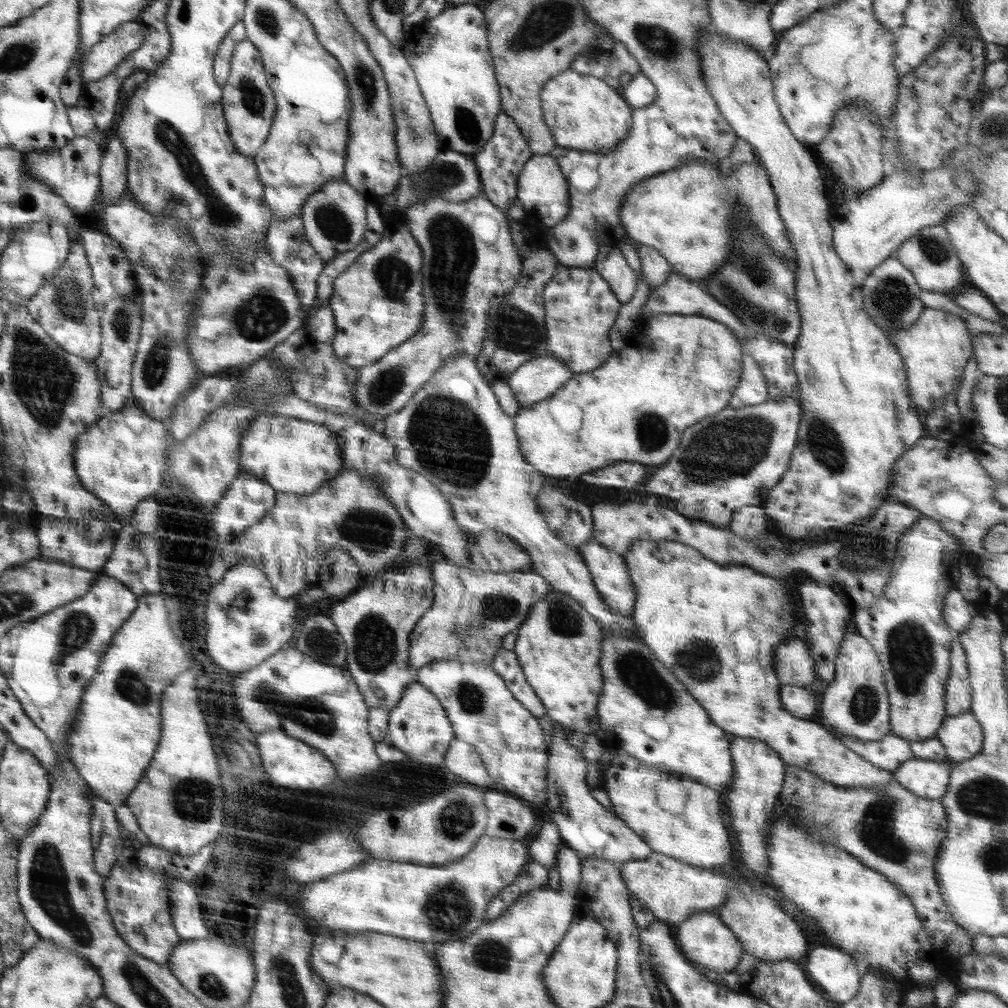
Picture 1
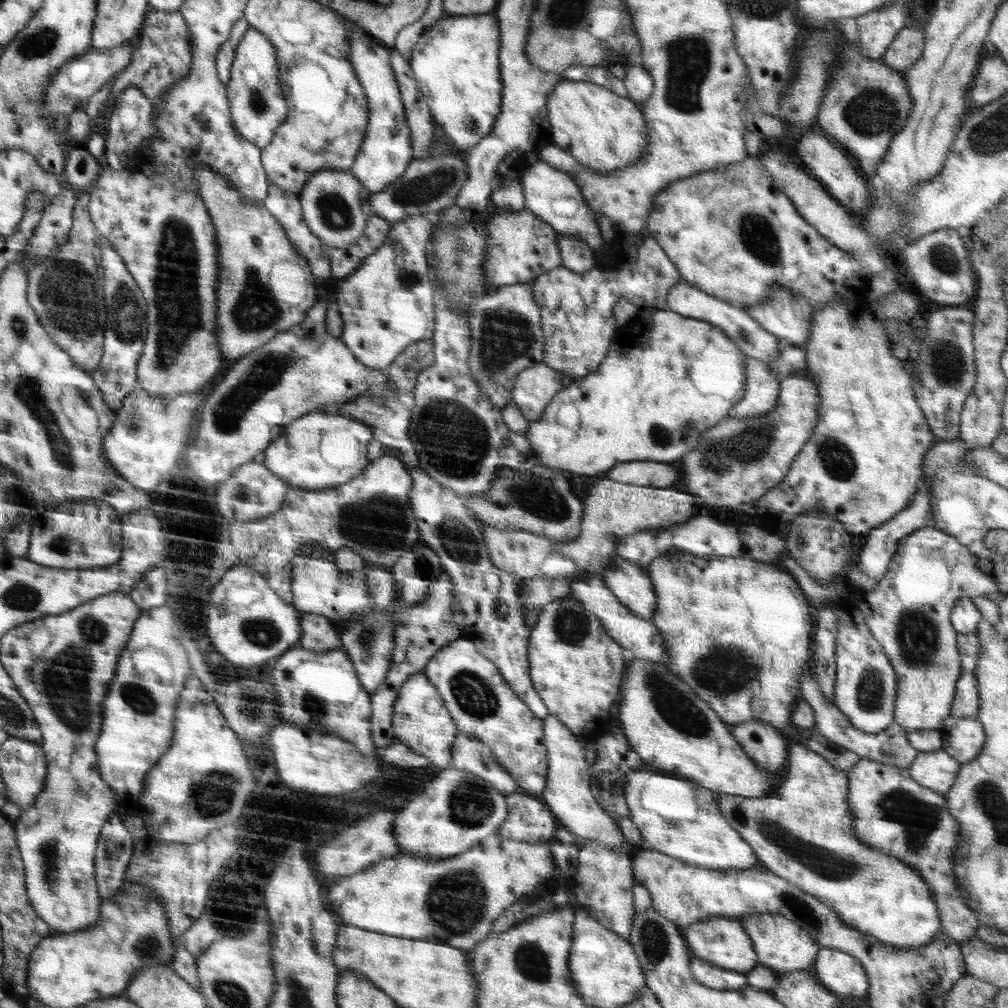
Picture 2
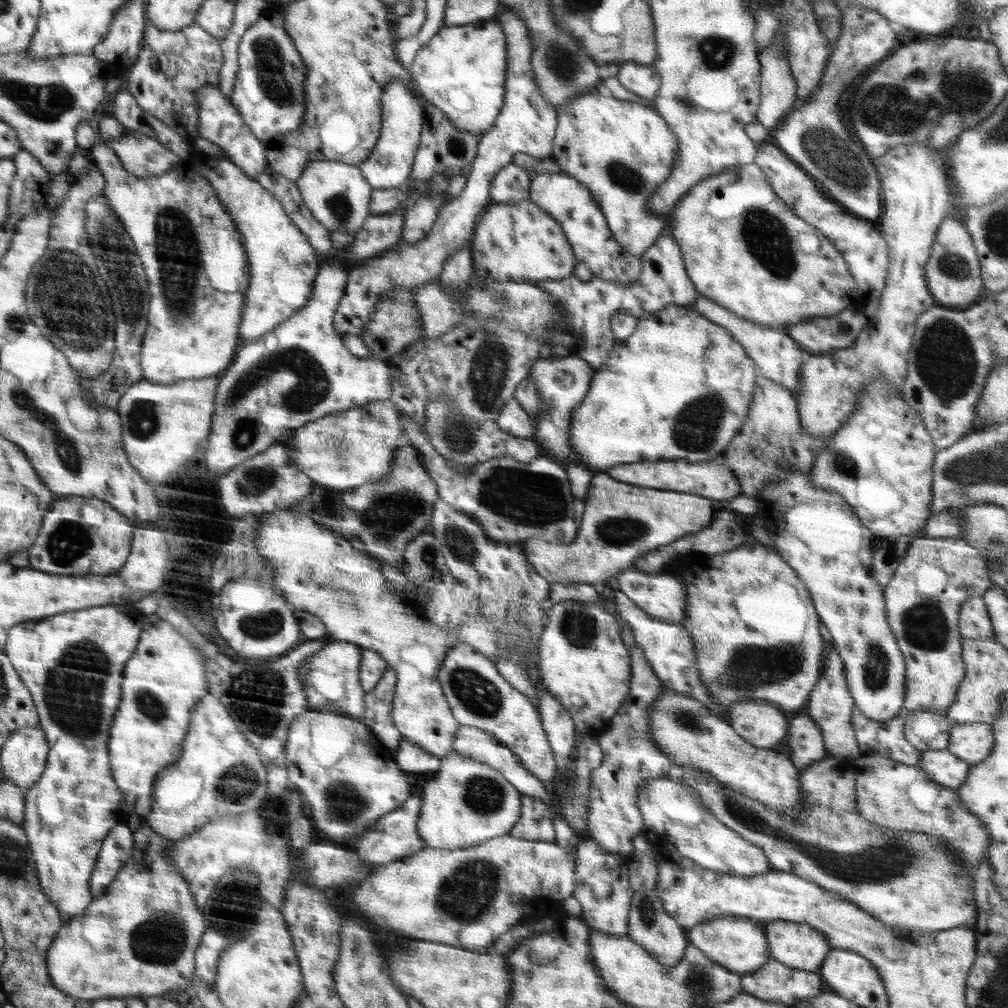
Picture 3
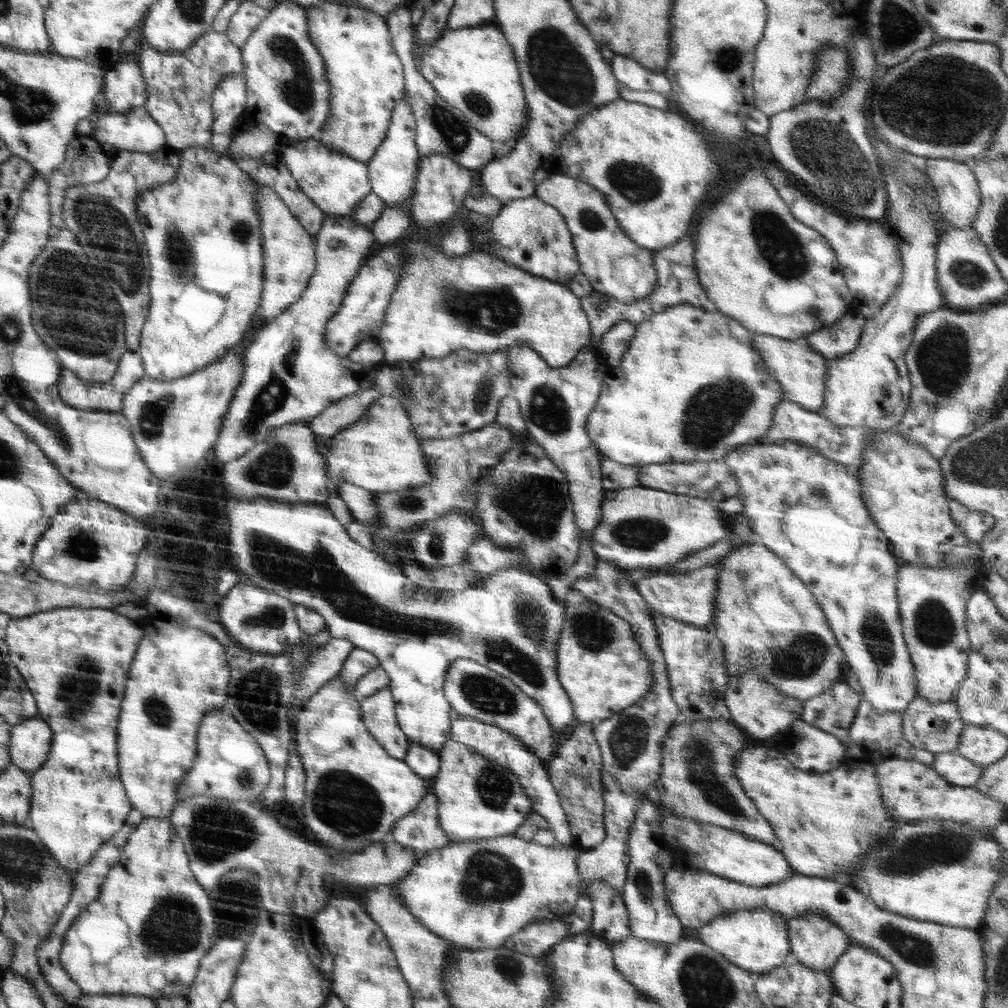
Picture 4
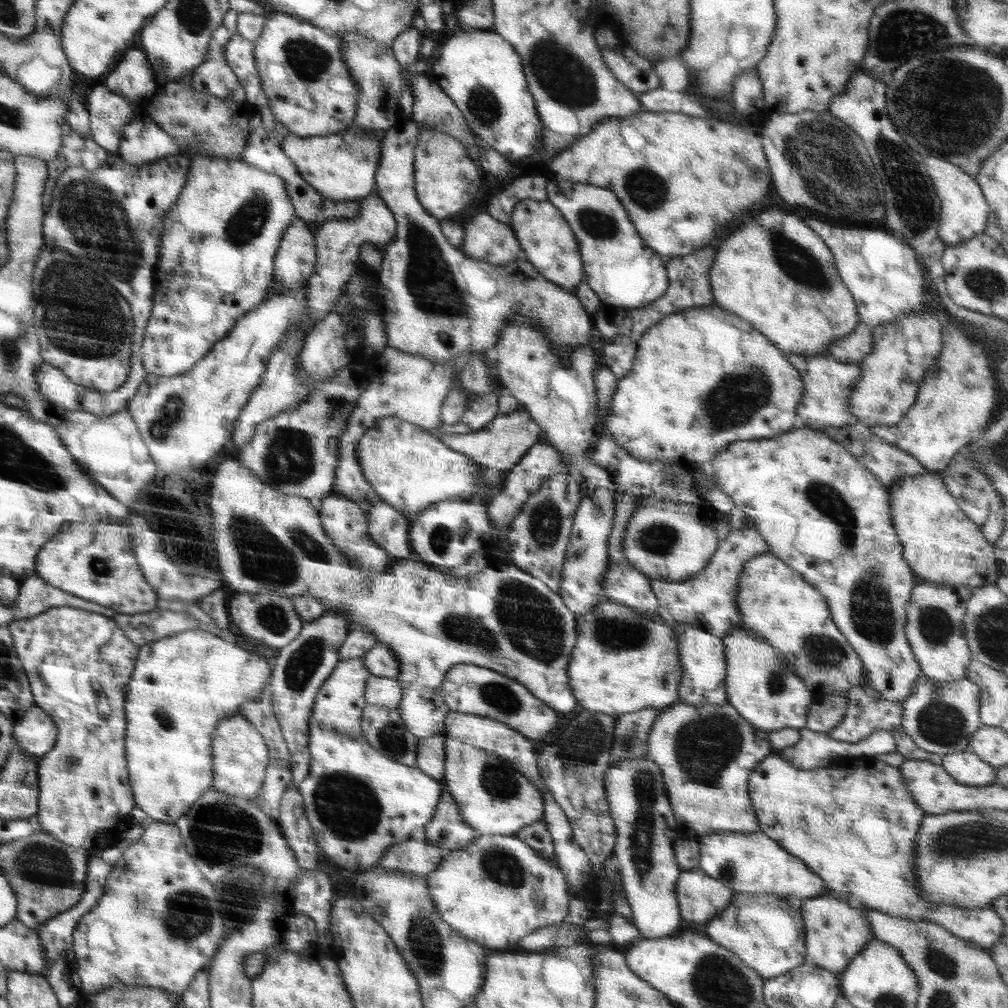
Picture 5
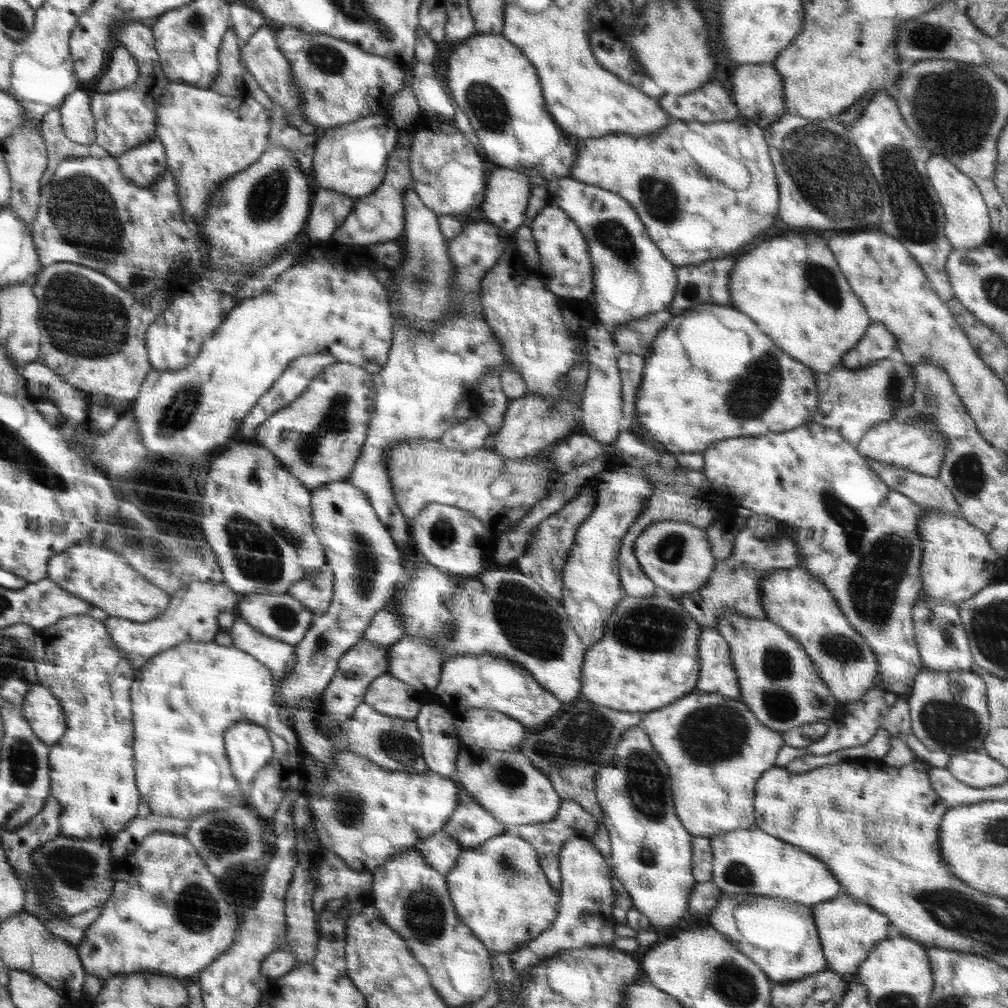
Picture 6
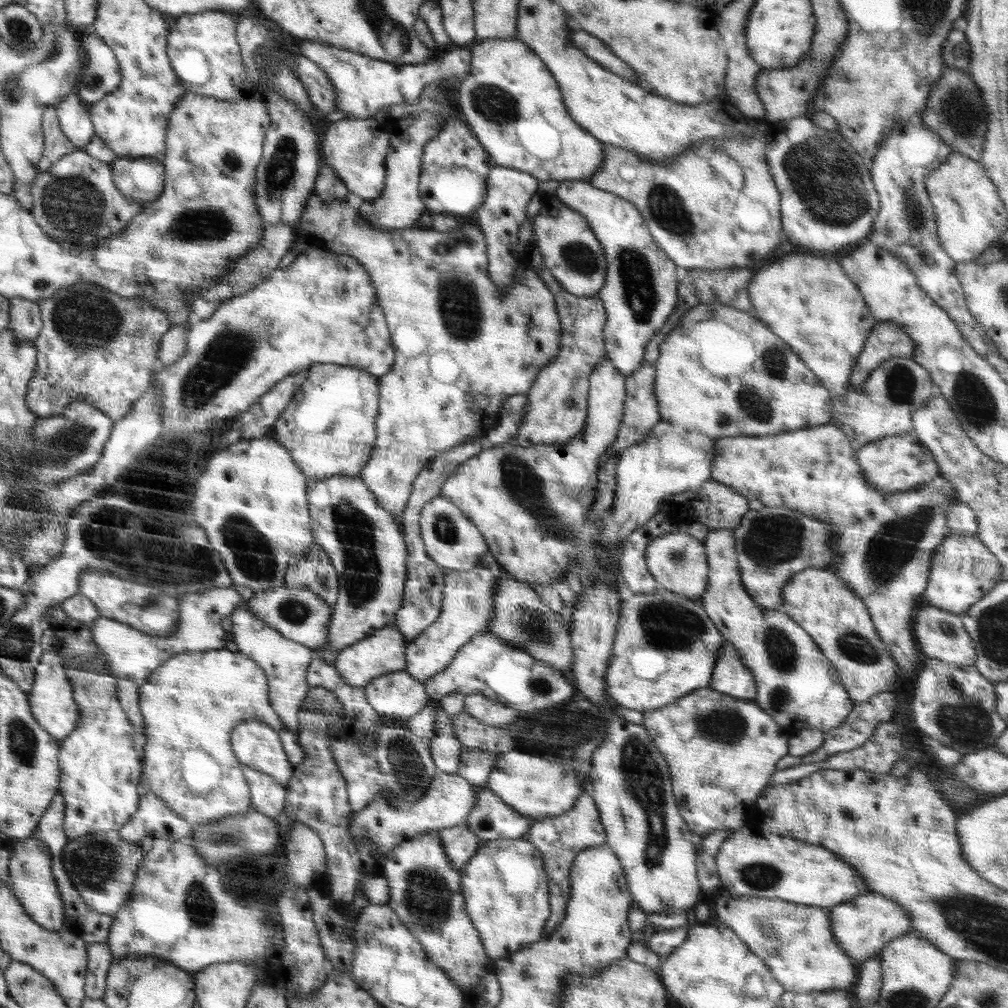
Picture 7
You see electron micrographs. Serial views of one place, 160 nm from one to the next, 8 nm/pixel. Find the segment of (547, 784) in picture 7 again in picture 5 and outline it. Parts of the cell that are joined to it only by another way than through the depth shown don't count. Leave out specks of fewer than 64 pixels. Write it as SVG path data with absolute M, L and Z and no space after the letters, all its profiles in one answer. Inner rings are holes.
M458 739L445 740L443 783L461 810L465 824L480 835L515 835L527 824L543 818L542 788L518 772L507 759Z

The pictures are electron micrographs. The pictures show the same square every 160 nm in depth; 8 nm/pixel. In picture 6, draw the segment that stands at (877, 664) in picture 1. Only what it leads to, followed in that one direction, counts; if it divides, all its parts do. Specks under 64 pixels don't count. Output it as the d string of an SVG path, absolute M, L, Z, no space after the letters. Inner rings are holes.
M807 423L799 428L791 429L790 431L766 434L766 436L750 436L750 437L734 437L731 439L718 440L710 445L702 452L705 460L703 473L710 482L711 489L722 496L729 496L742 508L749 508L753 513L765 514L776 520L780 520L790 528L791 536L797 546L799 546L799 555L802 560L799 567L802 570L809 571L813 576L816 576L822 584L829 588L833 597L837 600L838 606L841 608L842 614L849 620L849 623L856 628L856 633L862 635L871 651L878 657L880 671L878 676L878 685L887 692L893 692L896 695L906 693L911 690L914 684L916 675L925 670L925 664L919 655L917 644L913 632L913 616L912 607L919 599L920 590L923 589L922 577L920 574L920 563L922 560L922 547L919 534L917 534L917 526L919 520L924 516L922 510L924 507L918 503L910 501L909 497L903 496L896 490L890 489L878 474L876 474L864 460L863 456L857 451L854 444L848 442L842 435L834 429L824 427L816 423Z

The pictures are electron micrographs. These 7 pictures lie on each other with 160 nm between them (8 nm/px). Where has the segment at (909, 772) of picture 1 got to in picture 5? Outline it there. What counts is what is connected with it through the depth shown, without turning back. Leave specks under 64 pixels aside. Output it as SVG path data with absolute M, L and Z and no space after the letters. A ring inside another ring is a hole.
M970 750L953 752L943 756L942 768L960 784L984 786L995 782L996 767L980 760Z

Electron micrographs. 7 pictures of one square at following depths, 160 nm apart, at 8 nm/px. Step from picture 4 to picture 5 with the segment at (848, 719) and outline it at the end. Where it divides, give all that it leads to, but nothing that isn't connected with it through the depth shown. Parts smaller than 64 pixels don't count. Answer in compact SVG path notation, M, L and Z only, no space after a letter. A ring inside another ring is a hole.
M839 692L826 695L817 703L811 703L805 727L817 733L830 732L842 722L847 701L847 692Z

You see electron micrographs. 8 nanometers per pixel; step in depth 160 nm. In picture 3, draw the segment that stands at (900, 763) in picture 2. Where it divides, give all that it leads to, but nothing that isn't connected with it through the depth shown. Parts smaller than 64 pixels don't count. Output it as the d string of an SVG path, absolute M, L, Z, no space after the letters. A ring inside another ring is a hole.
M854 710L851 722L862 754L880 755L907 765L919 763L923 751L906 740L905 720L902 717L876 722Z

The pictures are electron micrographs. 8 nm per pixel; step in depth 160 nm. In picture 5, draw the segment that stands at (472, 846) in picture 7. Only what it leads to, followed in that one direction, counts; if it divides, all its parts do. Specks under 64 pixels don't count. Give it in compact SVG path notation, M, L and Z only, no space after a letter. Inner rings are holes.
M417 836L394 844L375 868L422 877L434 872L445 855L442 849Z

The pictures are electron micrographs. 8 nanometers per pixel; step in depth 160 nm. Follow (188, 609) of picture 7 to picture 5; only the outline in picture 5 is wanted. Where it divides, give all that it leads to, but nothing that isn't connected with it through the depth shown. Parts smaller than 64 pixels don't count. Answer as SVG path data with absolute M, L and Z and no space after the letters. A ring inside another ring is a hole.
M161 608L142 614L116 614L114 620L139 649L165 636L200 629L197 620L187 612L172 612Z

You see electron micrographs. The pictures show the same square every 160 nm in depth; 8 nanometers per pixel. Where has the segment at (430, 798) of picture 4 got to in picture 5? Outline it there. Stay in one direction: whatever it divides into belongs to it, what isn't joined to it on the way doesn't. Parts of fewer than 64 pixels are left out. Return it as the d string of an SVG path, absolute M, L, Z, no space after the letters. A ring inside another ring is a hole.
M449 792L440 795L430 824L419 837L442 849L443 852L460 851L480 836L461 817L461 810Z

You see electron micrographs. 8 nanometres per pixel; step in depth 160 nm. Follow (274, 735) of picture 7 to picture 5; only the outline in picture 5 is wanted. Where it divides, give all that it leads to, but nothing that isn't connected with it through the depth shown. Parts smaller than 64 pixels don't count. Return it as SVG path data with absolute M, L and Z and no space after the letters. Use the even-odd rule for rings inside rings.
M242 715L222 719L218 724L218 740L214 740L214 752L218 752L218 780L214 780L214 791L253 800L265 779L269 761L268 749L263 736Z

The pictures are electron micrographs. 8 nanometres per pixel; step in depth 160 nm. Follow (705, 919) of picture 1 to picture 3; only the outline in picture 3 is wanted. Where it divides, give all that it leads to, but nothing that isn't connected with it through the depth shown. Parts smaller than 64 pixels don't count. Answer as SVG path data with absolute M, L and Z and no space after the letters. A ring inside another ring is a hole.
M722 917L686 929L687 940L710 957L710 960L721 964L731 972L754 973L771 958L765 935L766 925L767 921L750 917Z

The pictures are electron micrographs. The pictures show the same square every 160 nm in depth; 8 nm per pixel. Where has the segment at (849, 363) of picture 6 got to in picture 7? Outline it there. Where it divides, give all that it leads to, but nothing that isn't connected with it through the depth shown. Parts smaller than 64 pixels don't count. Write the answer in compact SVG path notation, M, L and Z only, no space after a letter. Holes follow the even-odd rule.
M889 322L878 323L868 335L864 348L858 356L858 364L852 368L850 382L853 390L862 390L870 374L885 361L914 356L914 341L905 333L901 324Z

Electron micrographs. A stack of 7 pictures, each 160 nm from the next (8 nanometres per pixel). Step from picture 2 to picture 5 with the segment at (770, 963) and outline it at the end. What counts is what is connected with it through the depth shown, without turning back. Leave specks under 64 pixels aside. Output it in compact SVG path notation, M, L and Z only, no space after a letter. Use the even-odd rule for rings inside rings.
M836 893L804 900L801 915L805 928L803 950L807 962L829 972L844 972L850 960L874 940L864 911L842 901Z

